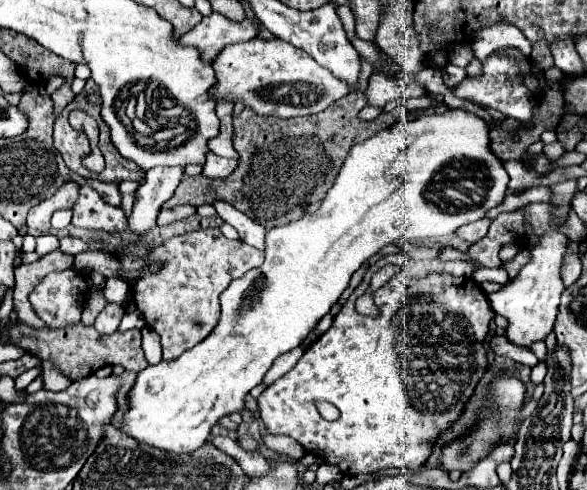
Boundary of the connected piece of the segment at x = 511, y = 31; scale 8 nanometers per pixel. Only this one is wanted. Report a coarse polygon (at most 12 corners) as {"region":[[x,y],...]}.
{"region":[[505,23],[485,27],[471,45],[479,61],[495,49],[517,47],[527,57],[531,41]]}

